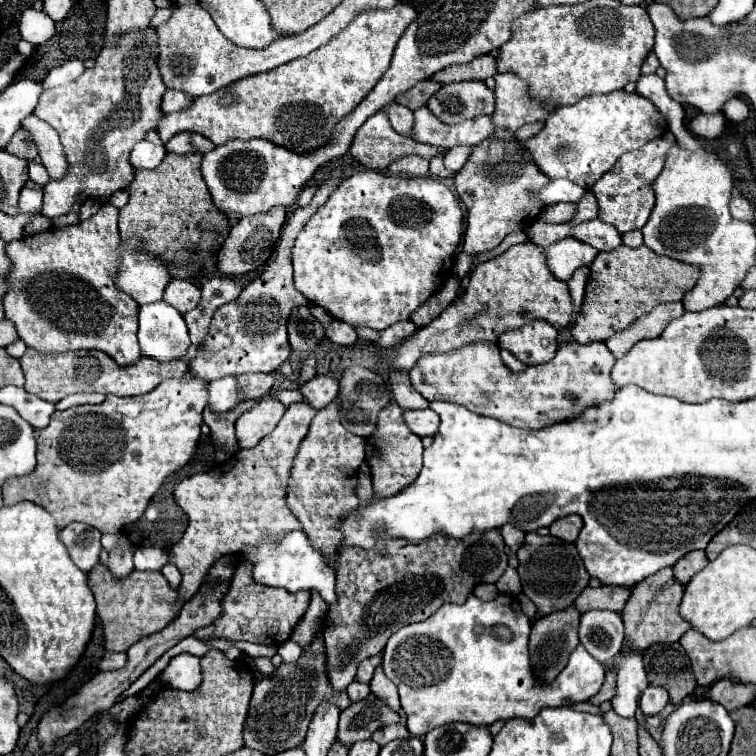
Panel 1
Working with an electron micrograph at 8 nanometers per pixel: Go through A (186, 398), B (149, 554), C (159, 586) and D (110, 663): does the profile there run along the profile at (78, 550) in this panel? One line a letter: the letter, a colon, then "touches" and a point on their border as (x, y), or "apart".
A: touches (84, 523)
B: apart
C: touches (92, 567)
D: apart

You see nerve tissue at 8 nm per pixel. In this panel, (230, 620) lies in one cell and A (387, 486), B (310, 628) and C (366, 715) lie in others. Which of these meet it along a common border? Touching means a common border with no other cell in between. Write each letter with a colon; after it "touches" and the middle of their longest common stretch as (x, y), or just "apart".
A: apart
B: touches (303, 615)
C: apart

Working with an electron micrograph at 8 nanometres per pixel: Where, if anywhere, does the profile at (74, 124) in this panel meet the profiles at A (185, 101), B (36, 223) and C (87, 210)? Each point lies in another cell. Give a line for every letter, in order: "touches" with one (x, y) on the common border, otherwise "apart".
A: touches (161, 101)
B: touches (45, 215)
C: touches (94, 199)

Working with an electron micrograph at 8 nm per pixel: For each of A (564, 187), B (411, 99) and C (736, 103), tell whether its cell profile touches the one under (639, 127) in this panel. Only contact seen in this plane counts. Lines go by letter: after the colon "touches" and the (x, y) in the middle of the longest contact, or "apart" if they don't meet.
A: touches (571, 181)
B: apart
C: apart

